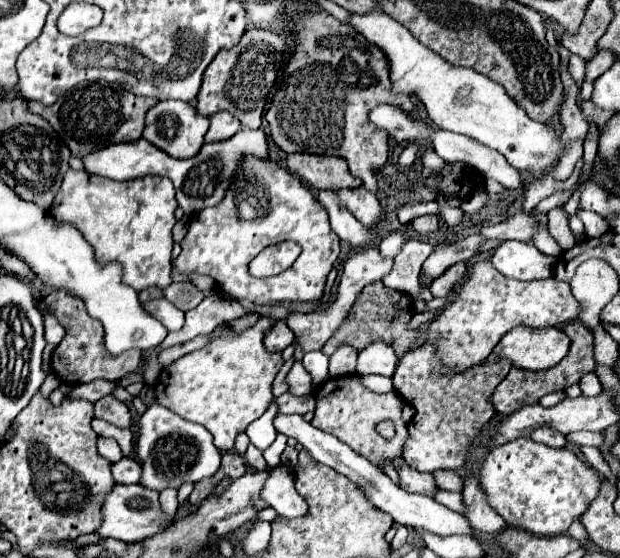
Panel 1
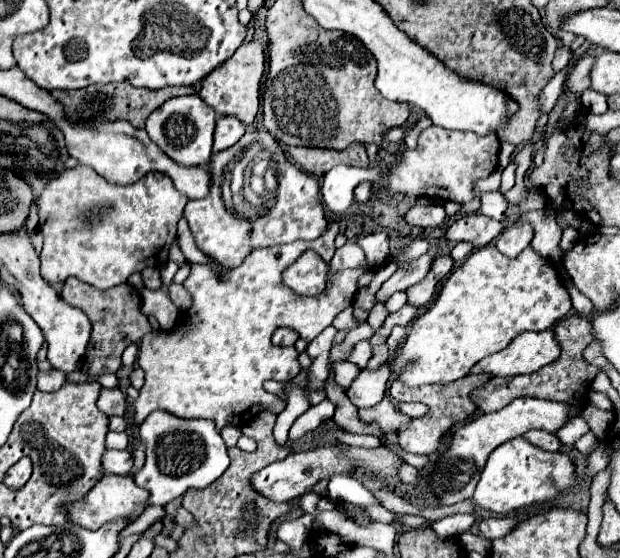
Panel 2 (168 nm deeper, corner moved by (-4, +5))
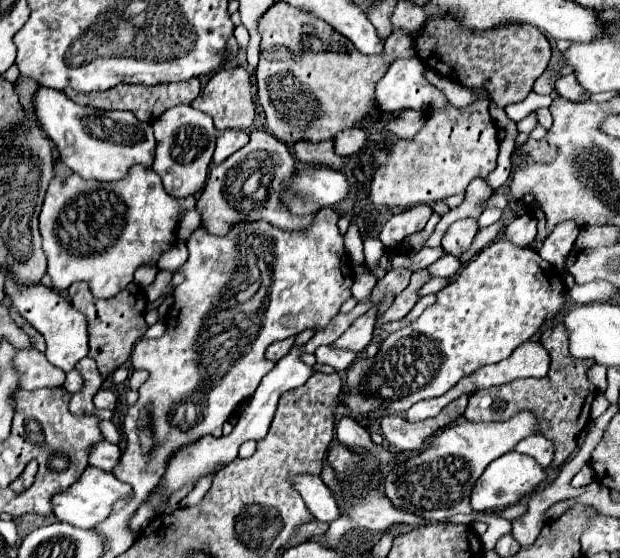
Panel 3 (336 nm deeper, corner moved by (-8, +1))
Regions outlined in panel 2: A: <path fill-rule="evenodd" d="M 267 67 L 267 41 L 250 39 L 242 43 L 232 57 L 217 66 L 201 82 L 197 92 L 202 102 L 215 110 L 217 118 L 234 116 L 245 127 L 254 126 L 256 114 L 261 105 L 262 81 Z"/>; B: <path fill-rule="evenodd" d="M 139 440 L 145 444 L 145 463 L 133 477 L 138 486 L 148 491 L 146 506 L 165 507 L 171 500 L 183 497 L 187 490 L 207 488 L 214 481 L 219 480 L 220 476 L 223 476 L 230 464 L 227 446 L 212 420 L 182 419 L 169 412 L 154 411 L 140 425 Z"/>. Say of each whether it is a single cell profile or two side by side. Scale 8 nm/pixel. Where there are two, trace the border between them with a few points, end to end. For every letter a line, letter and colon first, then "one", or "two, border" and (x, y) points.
A: one
B: one

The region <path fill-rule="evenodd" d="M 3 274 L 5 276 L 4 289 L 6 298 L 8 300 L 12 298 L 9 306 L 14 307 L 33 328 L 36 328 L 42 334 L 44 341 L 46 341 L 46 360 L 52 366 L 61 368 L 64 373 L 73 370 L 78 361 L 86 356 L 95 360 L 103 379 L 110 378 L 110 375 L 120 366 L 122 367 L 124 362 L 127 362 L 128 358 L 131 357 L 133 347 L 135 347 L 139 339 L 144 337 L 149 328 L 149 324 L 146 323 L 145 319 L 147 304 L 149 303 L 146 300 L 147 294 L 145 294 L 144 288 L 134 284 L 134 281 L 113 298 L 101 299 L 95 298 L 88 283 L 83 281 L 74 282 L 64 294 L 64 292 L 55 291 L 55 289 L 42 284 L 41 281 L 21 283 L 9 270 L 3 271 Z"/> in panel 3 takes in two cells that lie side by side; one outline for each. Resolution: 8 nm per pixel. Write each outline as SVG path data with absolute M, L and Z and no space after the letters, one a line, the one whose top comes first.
M9 270L3 271L5 276L5 295L6 298L12 298L12 302L9 302L9 306L14 307L17 312L27 322L36 328L40 334L42 334L44 341L46 341L45 356L49 364L61 368L64 373L70 372L74 369L74 366L78 364L79 360L82 360L85 356L88 357L89 353L89 335L88 335L88 321L82 312L78 312L64 292L55 291L49 286L42 284L42 282L34 283L21 283L12 275Z
M79 281L70 285L65 292L72 306L78 312L82 312L88 321L88 357L95 360L103 379L110 378L115 370L127 362L128 358L131 357L133 347L139 339L144 337L149 328L145 319L149 302L146 300L147 294L144 291L143 287L134 284L133 281L113 298L101 299L93 296L88 283Z

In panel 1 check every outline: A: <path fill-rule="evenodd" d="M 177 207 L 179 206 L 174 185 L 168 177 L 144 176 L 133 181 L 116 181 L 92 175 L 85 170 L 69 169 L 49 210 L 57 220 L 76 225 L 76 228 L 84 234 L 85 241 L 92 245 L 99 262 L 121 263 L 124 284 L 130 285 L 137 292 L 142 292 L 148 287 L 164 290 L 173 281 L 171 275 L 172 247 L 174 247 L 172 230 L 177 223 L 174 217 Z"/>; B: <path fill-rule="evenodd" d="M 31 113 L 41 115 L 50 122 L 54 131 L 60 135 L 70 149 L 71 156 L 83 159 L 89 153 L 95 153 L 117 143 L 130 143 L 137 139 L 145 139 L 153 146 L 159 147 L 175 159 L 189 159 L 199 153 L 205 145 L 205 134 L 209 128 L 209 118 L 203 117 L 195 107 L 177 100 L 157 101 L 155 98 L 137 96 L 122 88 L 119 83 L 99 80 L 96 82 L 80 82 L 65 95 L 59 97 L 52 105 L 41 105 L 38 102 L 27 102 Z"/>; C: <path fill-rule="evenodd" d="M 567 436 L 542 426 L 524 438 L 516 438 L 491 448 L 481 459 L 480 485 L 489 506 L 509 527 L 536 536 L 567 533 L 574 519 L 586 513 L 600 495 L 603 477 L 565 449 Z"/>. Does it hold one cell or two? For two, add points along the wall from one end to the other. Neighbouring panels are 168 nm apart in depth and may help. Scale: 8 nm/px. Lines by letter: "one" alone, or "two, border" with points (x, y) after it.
A: one
B: two, border (157, 102), (144, 115), (142, 137)
C: two, border (528, 436), (543, 444), (563, 448)

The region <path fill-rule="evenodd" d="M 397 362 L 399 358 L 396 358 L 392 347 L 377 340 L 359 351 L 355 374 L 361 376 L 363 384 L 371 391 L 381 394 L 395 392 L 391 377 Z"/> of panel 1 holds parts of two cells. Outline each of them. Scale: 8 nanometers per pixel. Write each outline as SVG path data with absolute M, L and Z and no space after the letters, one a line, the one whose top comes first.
M377 340L364 348L363 351L359 351L355 374L391 378L396 371L397 362L399 362L399 358L396 358L392 347Z
M376 375L361 376L361 378L363 384L367 386L367 389L371 389L371 391L381 394L395 392L395 387L391 378Z

